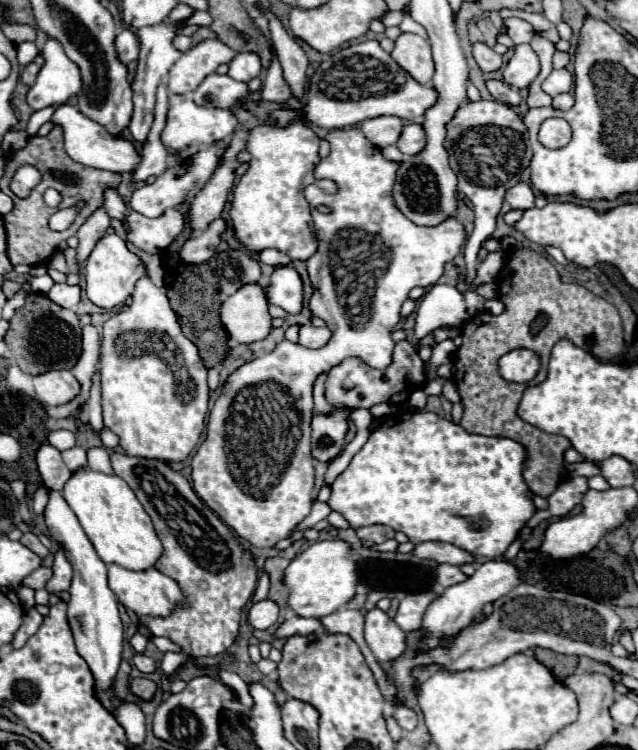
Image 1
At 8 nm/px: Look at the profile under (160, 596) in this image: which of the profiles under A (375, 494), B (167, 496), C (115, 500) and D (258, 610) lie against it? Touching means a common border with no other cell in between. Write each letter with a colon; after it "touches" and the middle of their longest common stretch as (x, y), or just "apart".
A: apart
B: touches (177, 605)
C: touches (130, 569)
D: apart

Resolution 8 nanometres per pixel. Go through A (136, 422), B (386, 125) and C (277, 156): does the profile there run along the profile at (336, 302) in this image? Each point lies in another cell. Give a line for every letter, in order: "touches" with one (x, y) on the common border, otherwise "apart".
A: touches (204, 431)
B: touches (368, 138)
C: touches (312, 218)

